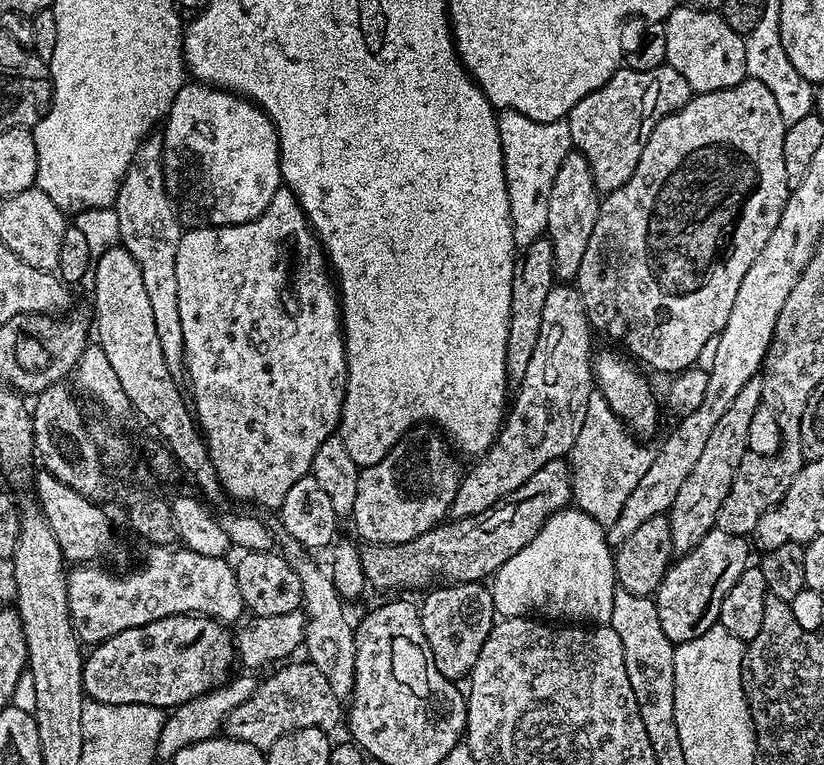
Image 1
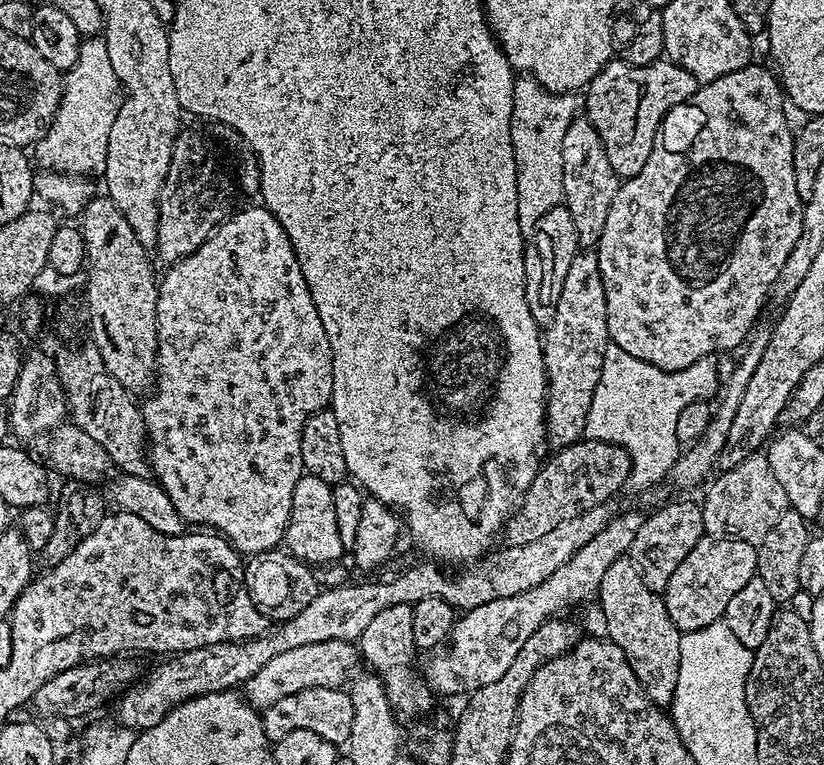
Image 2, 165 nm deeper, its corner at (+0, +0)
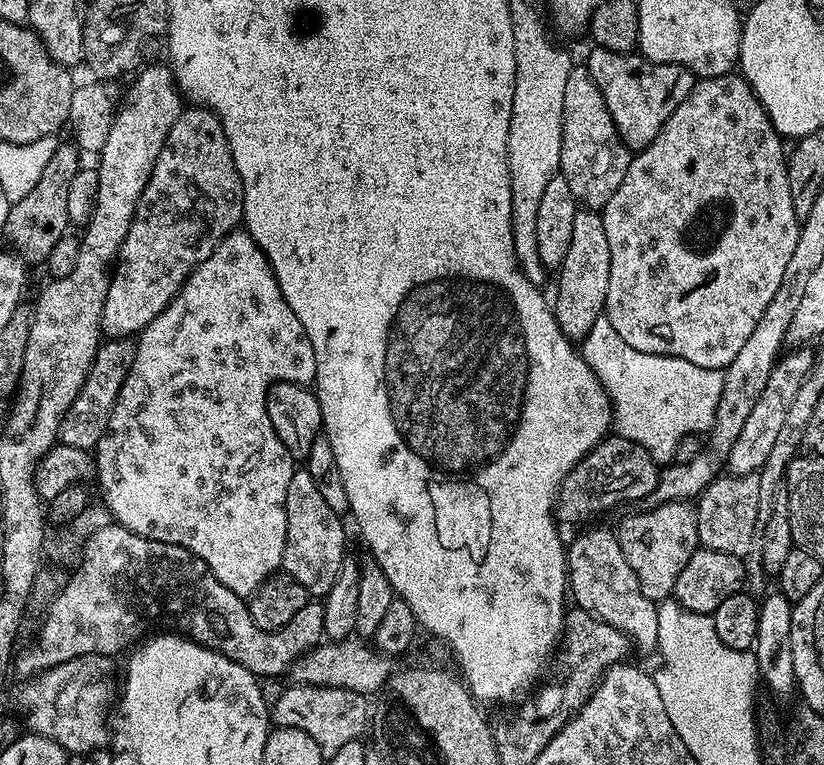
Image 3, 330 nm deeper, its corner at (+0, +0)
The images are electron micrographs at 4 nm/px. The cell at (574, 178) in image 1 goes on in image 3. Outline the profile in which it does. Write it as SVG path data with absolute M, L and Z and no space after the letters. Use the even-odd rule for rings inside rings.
M573 66L570 70L569 78L566 81L566 94L563 97L562 105L562 154L560 155L559 175L564 177L564 181L570 186L570 190L576 195L577 201L598 200L603 204L611 203L611 198L615 197L620 188L619 184L626 182L626 174L630 167L630 158L620 149L614 134L614 126L602 106L600 96L596 93L596 87L592 84L592 77L587 67ZM588 164L593 164L602 171L612 171L613 181L606 189L600 184L588 184Z

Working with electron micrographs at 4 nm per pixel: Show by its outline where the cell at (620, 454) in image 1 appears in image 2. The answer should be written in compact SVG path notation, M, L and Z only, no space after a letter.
M605 344L598 386L590 402L584 436L624 448L632 463L628 471L627 491L640 492L671 473L674 440L671 435L623 436L624 424L632 432L644 432L648 428L648 420L652 420L654 431L675 433L678 414L682 414L682 410L690 406L690 402L708 400L717 395L718 380L716 384L714 361L715 359L705 358L682 370L667 372L650 362L642 362L642 358L634 358L634 354L626 354L626 350L616 344Z

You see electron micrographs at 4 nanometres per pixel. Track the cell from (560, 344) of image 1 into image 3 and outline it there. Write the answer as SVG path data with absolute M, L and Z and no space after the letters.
M584 210L577 211L574 218L574 234L570 242L570 250L566 252L566 258L558 270L560 285L556 288L556 304L554 300L554 313L562 334L569 338L580 336L578 341L578 357L582 362L590 362L590 353L587 349L590 346L590 335L593 334L595 324L607 318L607 303L609 301L611 255L609 239L606 238L606 230L600 222L588 224L588 216Z

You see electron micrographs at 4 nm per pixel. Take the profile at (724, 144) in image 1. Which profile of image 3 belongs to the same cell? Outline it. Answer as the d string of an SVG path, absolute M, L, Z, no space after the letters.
M739 73L705 77L690 97L675 108L670 118L662 122L662 130L658 130L654 146L629 167L626 182L619 186L611 203L603 204L603 214L600 217L600 223L606 230L606 238L609 239L611 255L607 318L630 342L634 342L634 346L640 346L642 350L650 350L671 360L690 360L695 357L697 360L715 364L731 364L753 336L753 331L757 329L762 314L773 301L774 294L781 289L785 272L800 244L800 216L797 216L796 208L792 204L794 184L790 177L789 163L788 166L786 164L783 132L774 130L763 104Z

